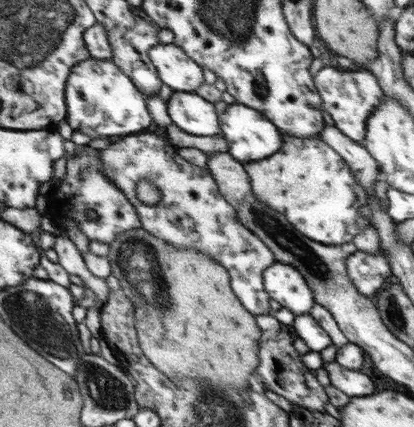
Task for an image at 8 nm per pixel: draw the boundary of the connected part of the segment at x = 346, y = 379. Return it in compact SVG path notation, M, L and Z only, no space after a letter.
M336 360L326 362L324 369L330 382L347 396L371 396L377 392L373 380L359 370L351 370Z

